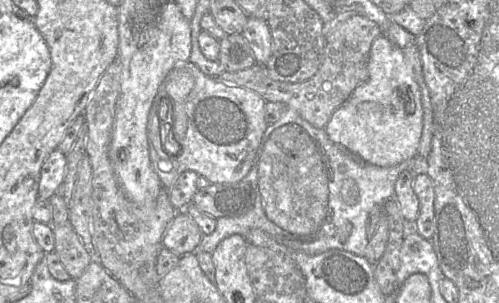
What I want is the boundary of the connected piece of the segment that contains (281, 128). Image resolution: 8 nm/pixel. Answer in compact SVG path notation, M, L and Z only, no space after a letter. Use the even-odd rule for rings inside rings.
M287 108L278 121L267 126L256 150L256 184L259 194L255 208L238 218L216 218L215 230L203 236L195 253L212 253L224 238L235 234L245 237L250 230L259 229L295 252L317 255L337 249L364 257L370 214L393 195L398 176L409 169L411 164L412 159L390 167L369 164L335 144L324 128L315 128L295 110ZM346 223L352 223L353 227L349 236L342 240L340 229Z

